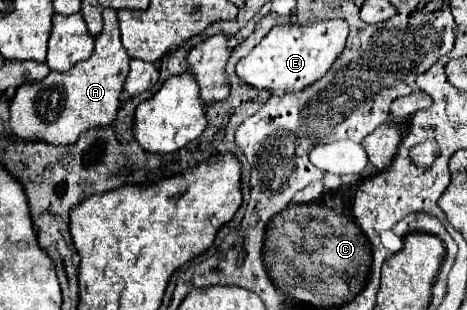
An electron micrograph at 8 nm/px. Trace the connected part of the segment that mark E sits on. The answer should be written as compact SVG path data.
M317 20L311 24L281 24L237 62L237 76L251 86L267 88L273 94L297 92L319 80L343 52L349 26L345 20Z

